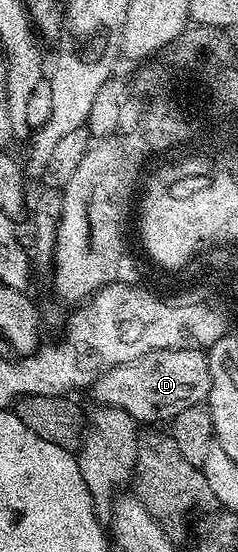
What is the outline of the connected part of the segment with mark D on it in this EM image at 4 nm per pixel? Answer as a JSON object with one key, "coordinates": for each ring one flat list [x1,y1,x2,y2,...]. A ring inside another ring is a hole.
{"coordinates":[[201,347,161,348,144,354,127,364,107,368,92,385,99,405,123,408,137,422,154,424,157,420,173,421,180,410,201,404,209,397,212,385,212,360]]}

